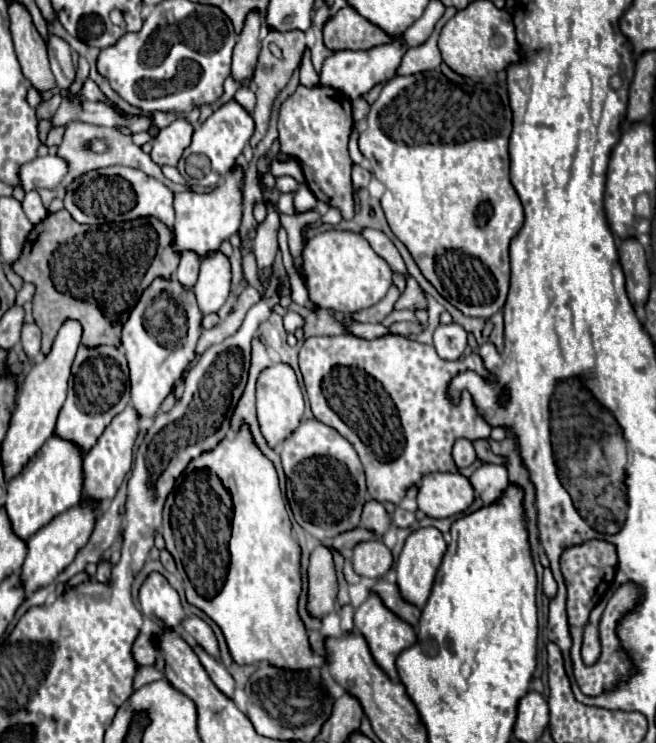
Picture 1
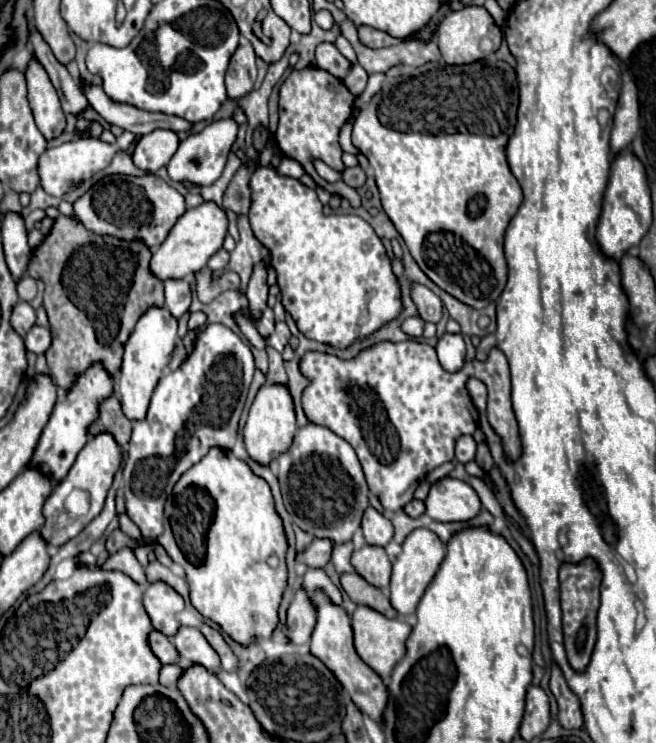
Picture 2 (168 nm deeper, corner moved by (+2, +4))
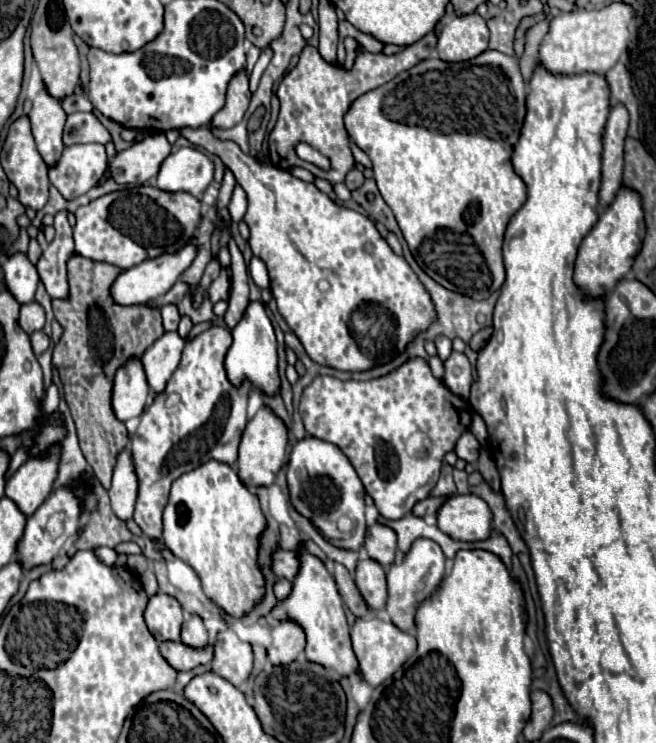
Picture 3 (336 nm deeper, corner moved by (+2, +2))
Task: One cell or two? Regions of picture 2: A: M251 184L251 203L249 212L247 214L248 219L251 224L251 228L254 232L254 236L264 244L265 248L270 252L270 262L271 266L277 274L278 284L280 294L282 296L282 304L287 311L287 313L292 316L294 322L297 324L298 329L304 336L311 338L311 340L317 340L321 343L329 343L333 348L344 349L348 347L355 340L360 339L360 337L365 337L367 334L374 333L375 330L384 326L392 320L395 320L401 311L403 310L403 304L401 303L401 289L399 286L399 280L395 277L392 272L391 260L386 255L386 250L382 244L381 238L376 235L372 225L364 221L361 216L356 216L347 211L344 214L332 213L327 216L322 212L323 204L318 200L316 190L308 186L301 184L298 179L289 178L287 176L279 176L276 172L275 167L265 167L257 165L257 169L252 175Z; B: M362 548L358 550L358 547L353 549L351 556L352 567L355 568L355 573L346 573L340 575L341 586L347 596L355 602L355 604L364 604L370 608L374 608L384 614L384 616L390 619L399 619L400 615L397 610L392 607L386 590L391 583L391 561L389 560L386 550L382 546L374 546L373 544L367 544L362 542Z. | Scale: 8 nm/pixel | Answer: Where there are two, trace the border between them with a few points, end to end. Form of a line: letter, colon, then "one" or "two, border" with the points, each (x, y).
A: one
B: two, border (355, 573), (359, 573), (368, 582), (380, 587), (384, 591)

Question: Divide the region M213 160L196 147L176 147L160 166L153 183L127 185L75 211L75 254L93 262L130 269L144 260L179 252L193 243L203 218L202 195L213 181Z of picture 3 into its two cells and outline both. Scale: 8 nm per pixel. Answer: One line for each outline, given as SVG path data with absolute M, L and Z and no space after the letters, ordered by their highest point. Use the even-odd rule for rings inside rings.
M176 147L160 166L153 184L164 192L186 192L201 199L213 181L213 160L196 147Z
M153 183L124 186L77 208L73 226L75 254L93 262L130 269L144 260L179 252L193 243L203 211L201 199L186 192L164 192Z

